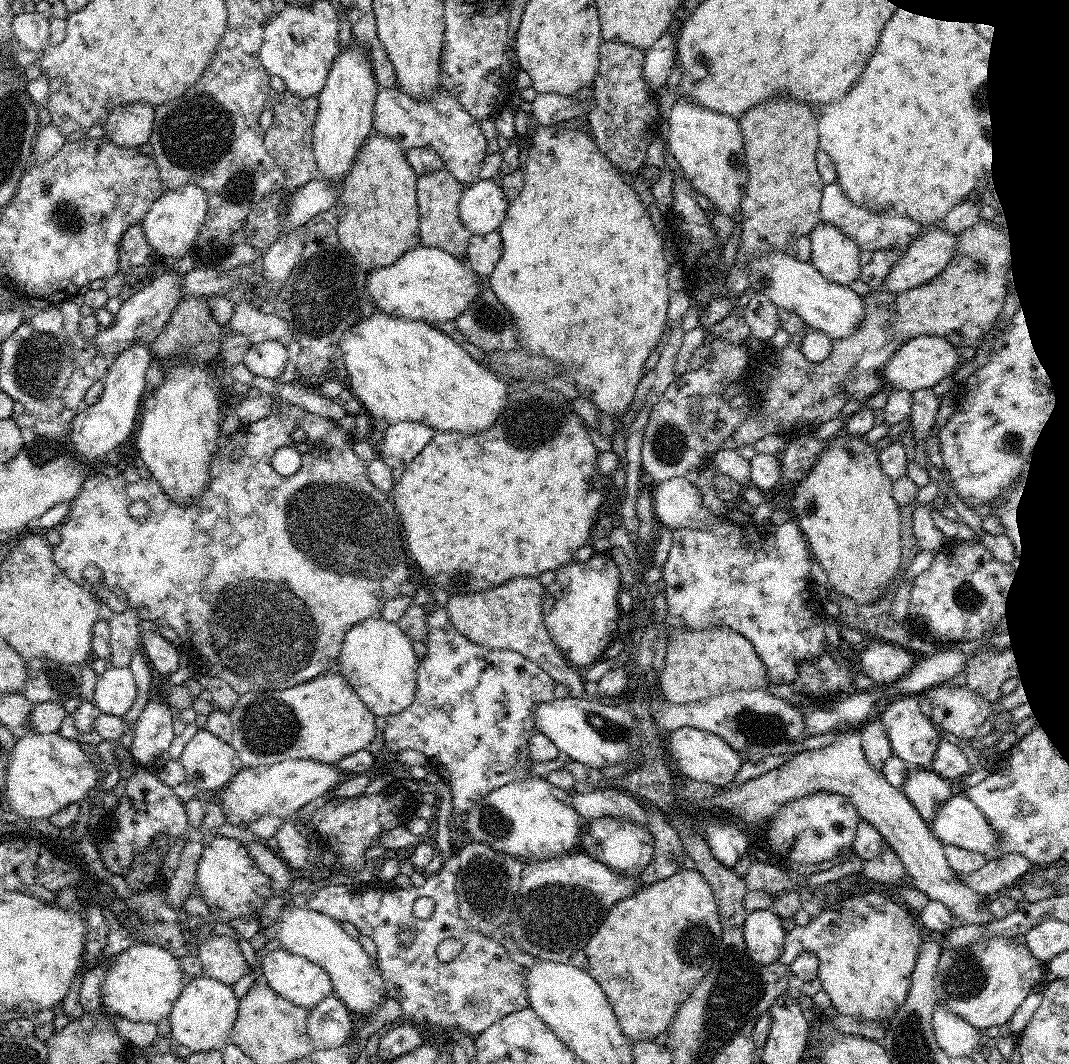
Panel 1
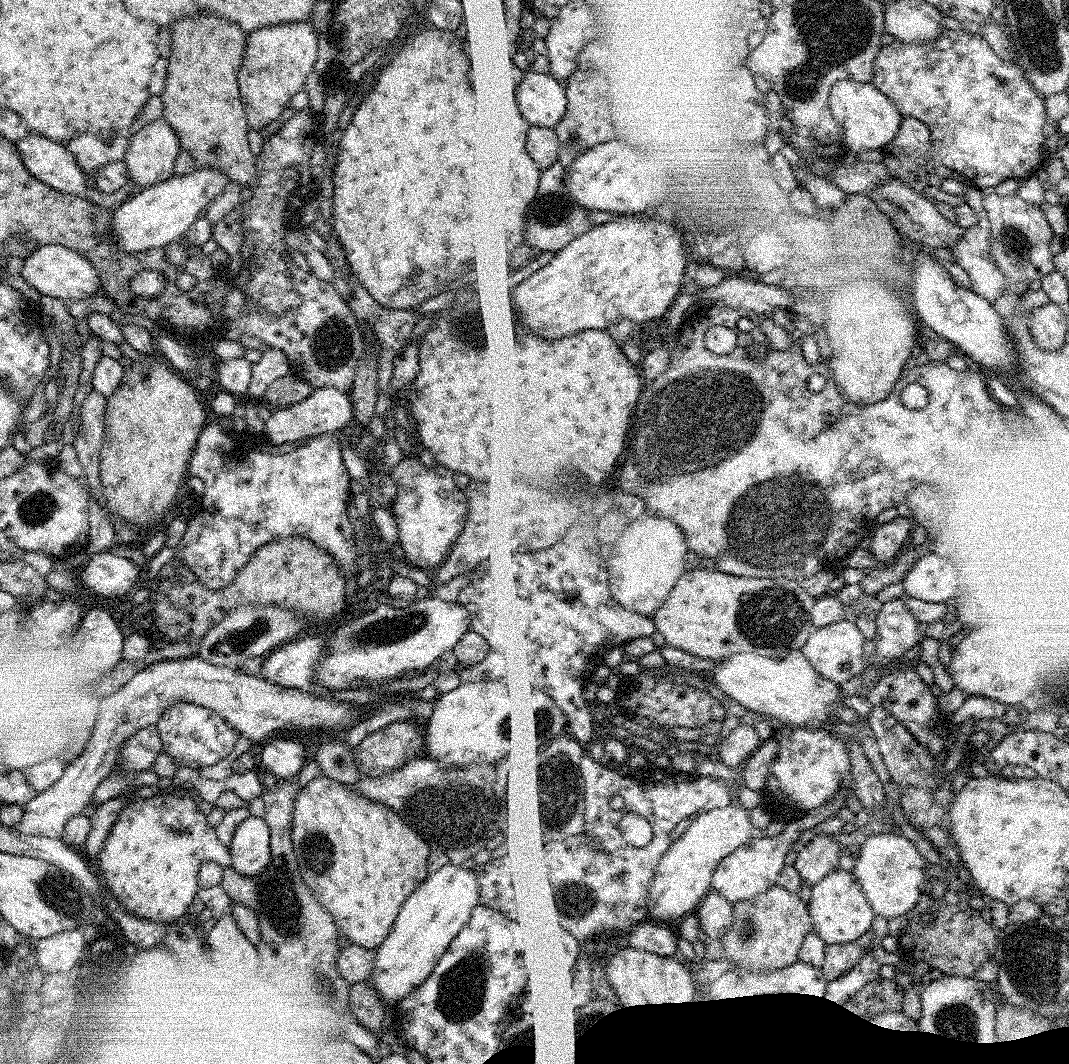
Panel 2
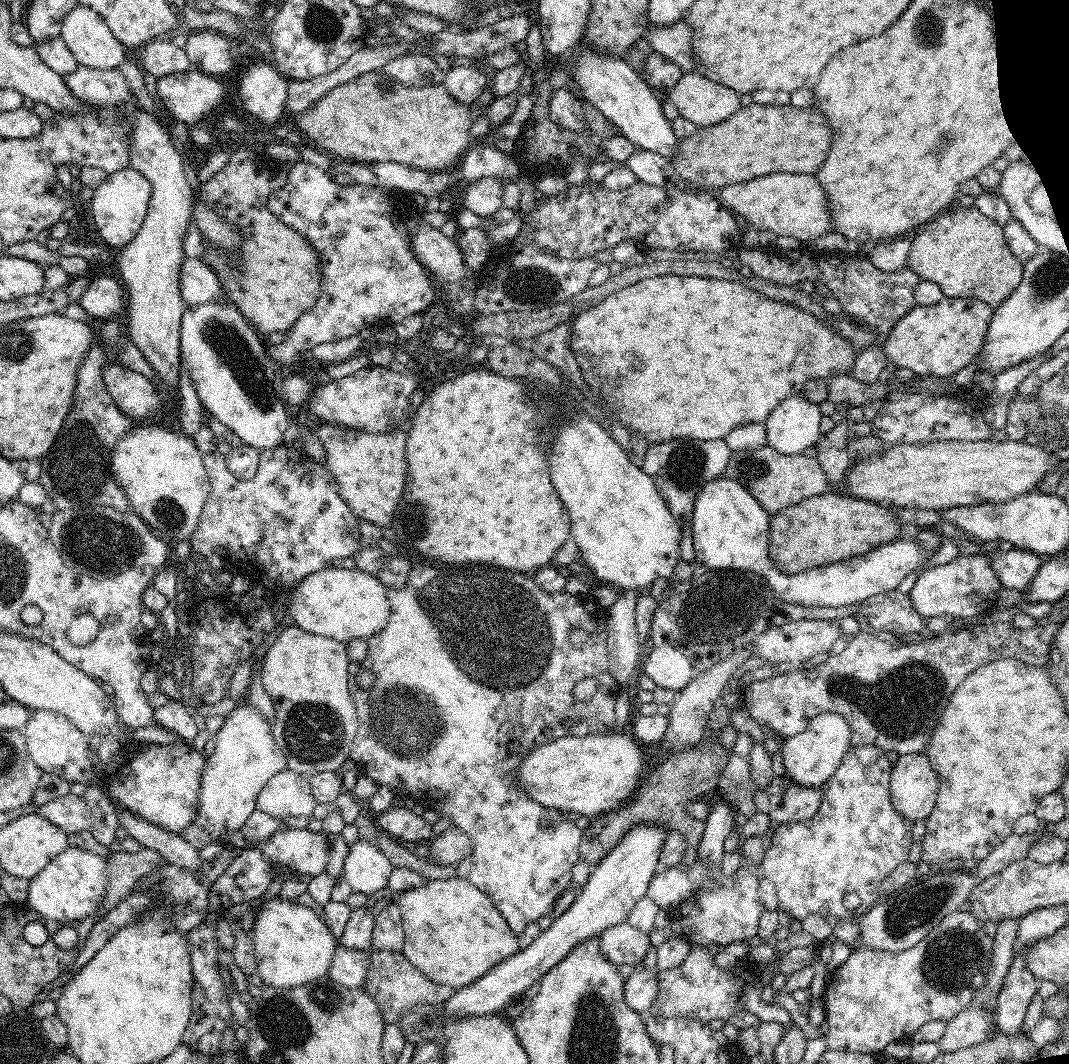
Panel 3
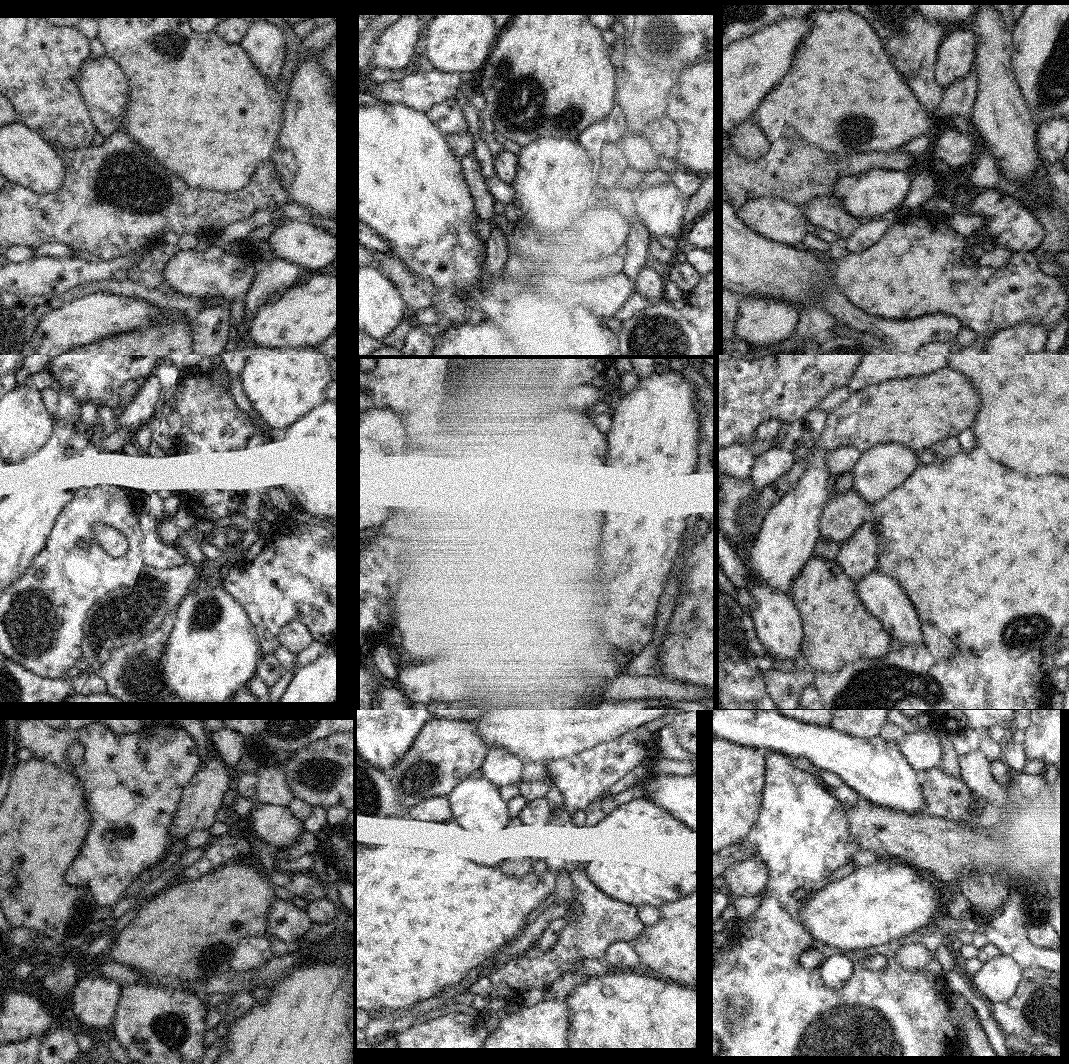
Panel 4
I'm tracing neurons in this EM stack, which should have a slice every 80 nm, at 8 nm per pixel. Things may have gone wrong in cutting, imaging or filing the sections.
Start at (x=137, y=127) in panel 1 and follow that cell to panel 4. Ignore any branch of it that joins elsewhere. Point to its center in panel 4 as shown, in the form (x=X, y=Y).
(x=103, y=88)

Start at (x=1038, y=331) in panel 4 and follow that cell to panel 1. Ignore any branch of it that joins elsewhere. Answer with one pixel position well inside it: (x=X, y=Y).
(x=927, y=792)

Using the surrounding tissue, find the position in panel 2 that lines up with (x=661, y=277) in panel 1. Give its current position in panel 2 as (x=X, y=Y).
(x=335, y=180)

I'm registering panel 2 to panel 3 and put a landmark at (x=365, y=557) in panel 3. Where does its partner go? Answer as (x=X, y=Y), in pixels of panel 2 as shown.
(x=596, y=540)

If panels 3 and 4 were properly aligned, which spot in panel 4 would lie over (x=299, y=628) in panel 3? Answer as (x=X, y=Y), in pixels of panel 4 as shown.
(x=296, y=419)

